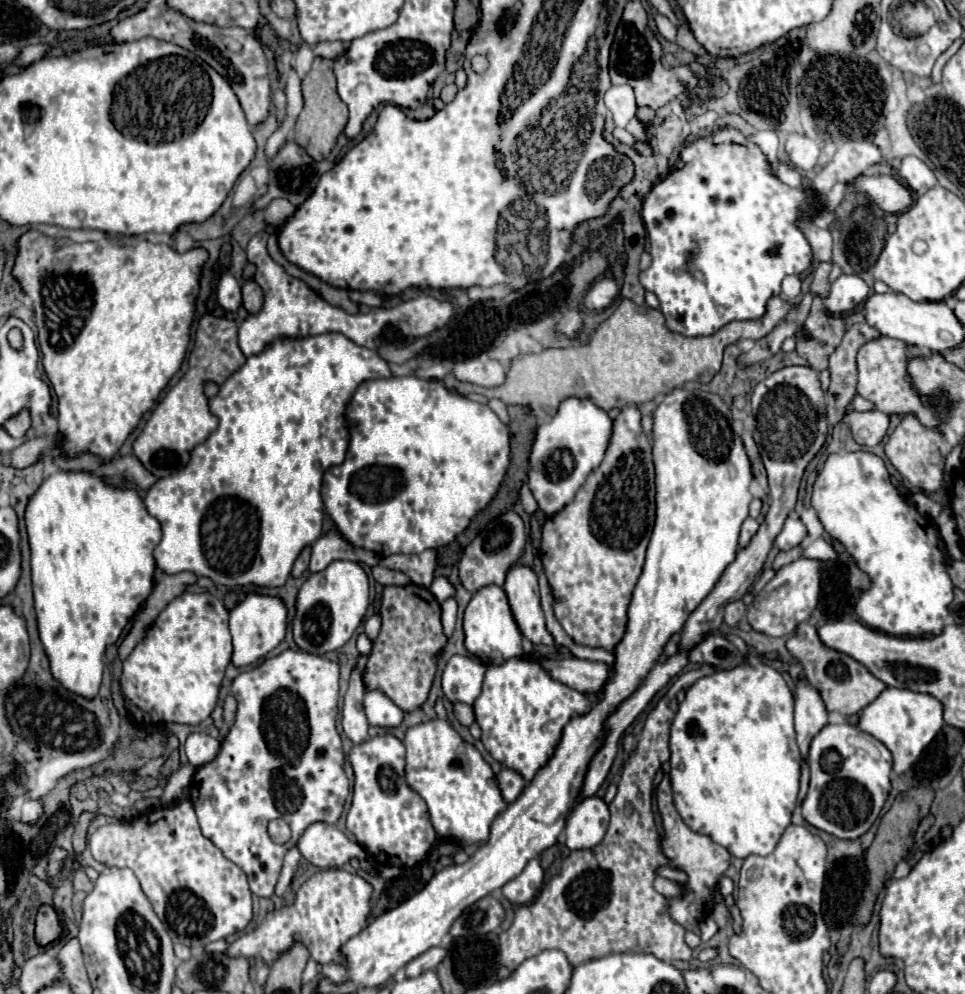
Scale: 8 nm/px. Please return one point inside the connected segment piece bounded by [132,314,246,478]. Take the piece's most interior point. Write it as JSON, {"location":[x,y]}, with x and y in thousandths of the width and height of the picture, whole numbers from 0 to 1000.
{"location":[188,423]}

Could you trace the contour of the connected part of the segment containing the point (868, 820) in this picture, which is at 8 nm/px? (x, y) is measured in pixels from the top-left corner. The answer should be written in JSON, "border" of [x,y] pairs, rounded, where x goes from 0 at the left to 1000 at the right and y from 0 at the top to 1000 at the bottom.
{"border":[[[856,728],[841,744],[839,793],[831,807],[831,821],[837,829],[875,845],[893,841],[910,823],[924,779],[924,759],[906,740],[881,728]]]}

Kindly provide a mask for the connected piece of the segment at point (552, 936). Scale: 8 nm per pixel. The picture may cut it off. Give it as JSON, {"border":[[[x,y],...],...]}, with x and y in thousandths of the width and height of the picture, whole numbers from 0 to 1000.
{"border":[[[727,668],[721,674],[709,676],[703,680],[703,684],[690,694],[690,698],[682,704],[682,708],[676,712],[676,716],[669,722],[661,753],[653,759],[651,767],[647,769],[647,775],[640,785],[640,797],[636,805],[632,807],[632,831],[628,841],[624,843],[622,849],[618,849],[611,855],[595,855],[591,861],[584,865],[580,879],[570,883],[562,897],[555,901],[553,907],[543,909],[535,915],[533,928],[524,938],[518,938],[518,970],[526,972],[528,976],[535,976],[543,966],[560,960],[566,954],[576,954],[582,956],[589,966],[595,972],[601,972],[609,966],[624,964],[630,960],[642,960],[642,958],[669,958],[678,960],[686,968],[694,966],[715,966],[717,956],[709,948],[711,936],[701,930],[694,920],[692,920],[692,903],[682,899],[676,891],[680,883],[680,873],[686,869],[692,869],[690,861],[684,857],[684,847],[682,847],[682,837],[678,829],[678,819],[676,819],[676,791],[682,773],[694,763],[694,753],[692,753],[692,742],[694,742],[694,730],[698,724],[698,718],[703,714],[701,698],[707,692],[717,690],[723,682],[740,678],[742,672],[736,668]]]}

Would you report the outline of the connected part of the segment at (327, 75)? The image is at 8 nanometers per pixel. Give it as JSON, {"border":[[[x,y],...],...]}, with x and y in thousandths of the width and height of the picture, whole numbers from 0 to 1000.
{"border":[[[327,58],[323,70],[313,80],[313,97],[315,97],[315,111],[311,113],[307,127],[305,127],[305,141],[325,159],[336,161],[348,145],[348,139],[356,131],[361,123],[361,107],[352,101],[348,93],[348,78],[344,72],[344,60]]]}

